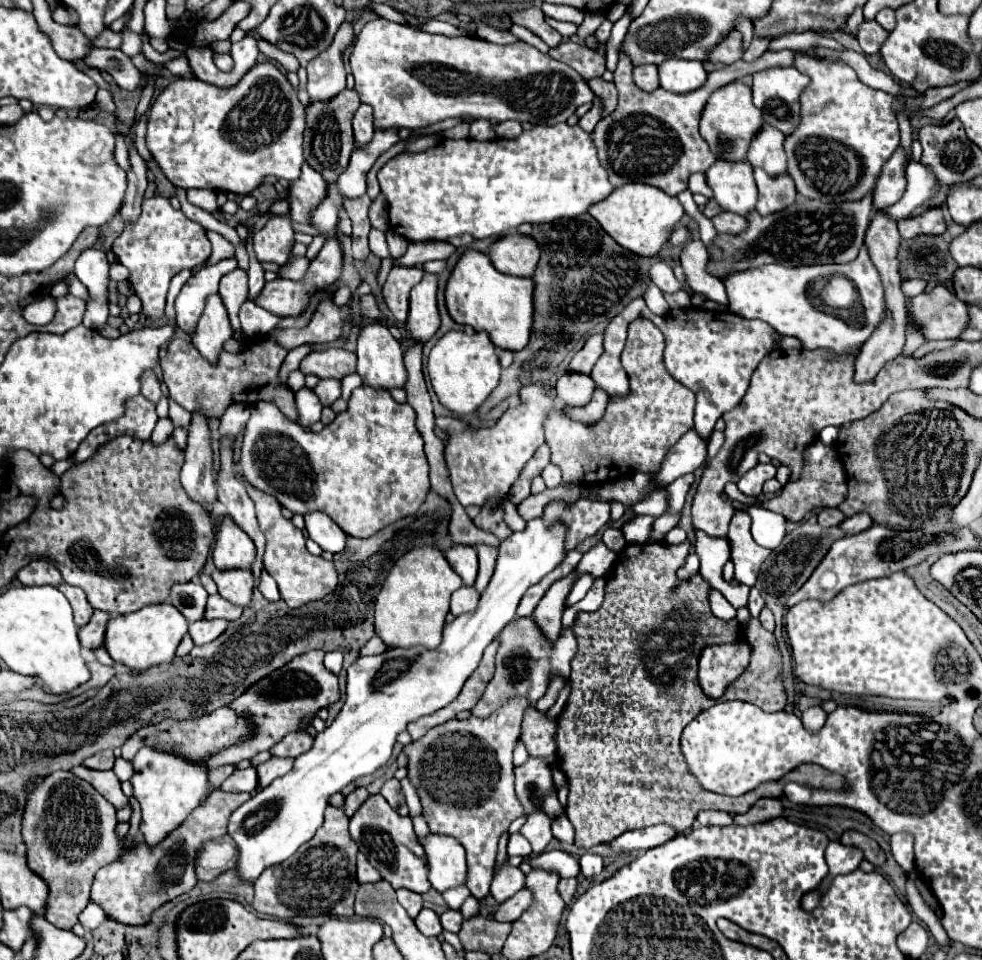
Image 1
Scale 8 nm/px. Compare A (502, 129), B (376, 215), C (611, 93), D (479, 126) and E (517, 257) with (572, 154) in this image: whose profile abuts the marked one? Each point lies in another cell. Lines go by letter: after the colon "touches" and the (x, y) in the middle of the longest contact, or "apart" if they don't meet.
A: touches (510, 138)
B: touches (386, 208)
C: apart
D: touches (482, 140)
E: touches (507, 233)

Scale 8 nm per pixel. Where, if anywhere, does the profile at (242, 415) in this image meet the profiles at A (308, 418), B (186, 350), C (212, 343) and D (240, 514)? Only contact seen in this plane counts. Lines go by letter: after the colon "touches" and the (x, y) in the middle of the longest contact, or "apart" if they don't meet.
A: apart
B: touches (231, 403)
C: apart
D: touches (230, 437)

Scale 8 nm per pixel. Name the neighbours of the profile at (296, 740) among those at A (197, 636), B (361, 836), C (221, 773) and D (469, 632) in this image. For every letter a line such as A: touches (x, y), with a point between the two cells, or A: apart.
A: apart
B: apart
C: apart
D: touches (306, 750)

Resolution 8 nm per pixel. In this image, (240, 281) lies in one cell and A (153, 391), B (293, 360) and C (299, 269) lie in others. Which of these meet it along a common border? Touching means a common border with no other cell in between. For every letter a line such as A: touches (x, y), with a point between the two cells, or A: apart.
A: apart
B: apart
C: apart

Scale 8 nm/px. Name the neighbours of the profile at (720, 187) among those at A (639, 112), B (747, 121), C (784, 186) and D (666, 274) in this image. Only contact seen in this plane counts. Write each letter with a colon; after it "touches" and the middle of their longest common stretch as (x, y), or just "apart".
A: touches (710, 166)
B: touches (731, 162)
C: touches (756, 187)
D: apart

